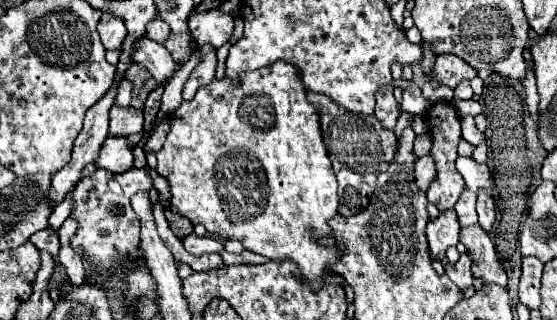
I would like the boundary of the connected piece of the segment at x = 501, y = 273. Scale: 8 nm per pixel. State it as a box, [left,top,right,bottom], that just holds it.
[461,225,507,287]

